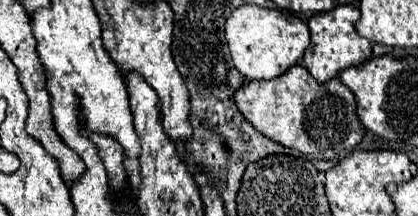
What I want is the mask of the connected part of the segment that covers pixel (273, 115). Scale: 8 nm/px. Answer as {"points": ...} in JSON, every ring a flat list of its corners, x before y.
{"points":[[300,64,274,80,246,82,234,92,234,100,242,116,266,138,316,160,342,158,352,152,364,136,364,126,356,116,354,94,338,78,324,84,314,82,308,70]]}

